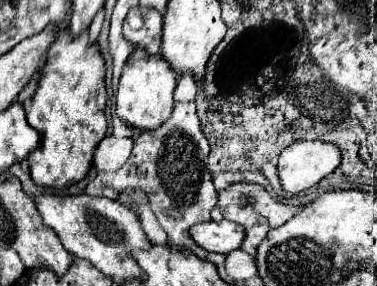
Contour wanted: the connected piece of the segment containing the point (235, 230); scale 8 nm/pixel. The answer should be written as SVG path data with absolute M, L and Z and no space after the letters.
M209 220L191 226L189 236L203 250L227 254L231 250L237 250L239 242L243 242L243 228L239 228L237 222L229 222L229 220L221 220L221 222Z

